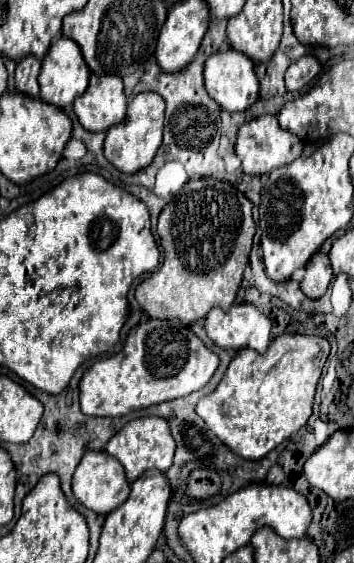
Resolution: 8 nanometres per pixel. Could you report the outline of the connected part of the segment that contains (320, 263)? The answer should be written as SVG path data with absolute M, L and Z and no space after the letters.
M317 252L305 264L305 278L301 280L301 290L309 298L321 298L333 280L333 270L329 264L329 256Z

